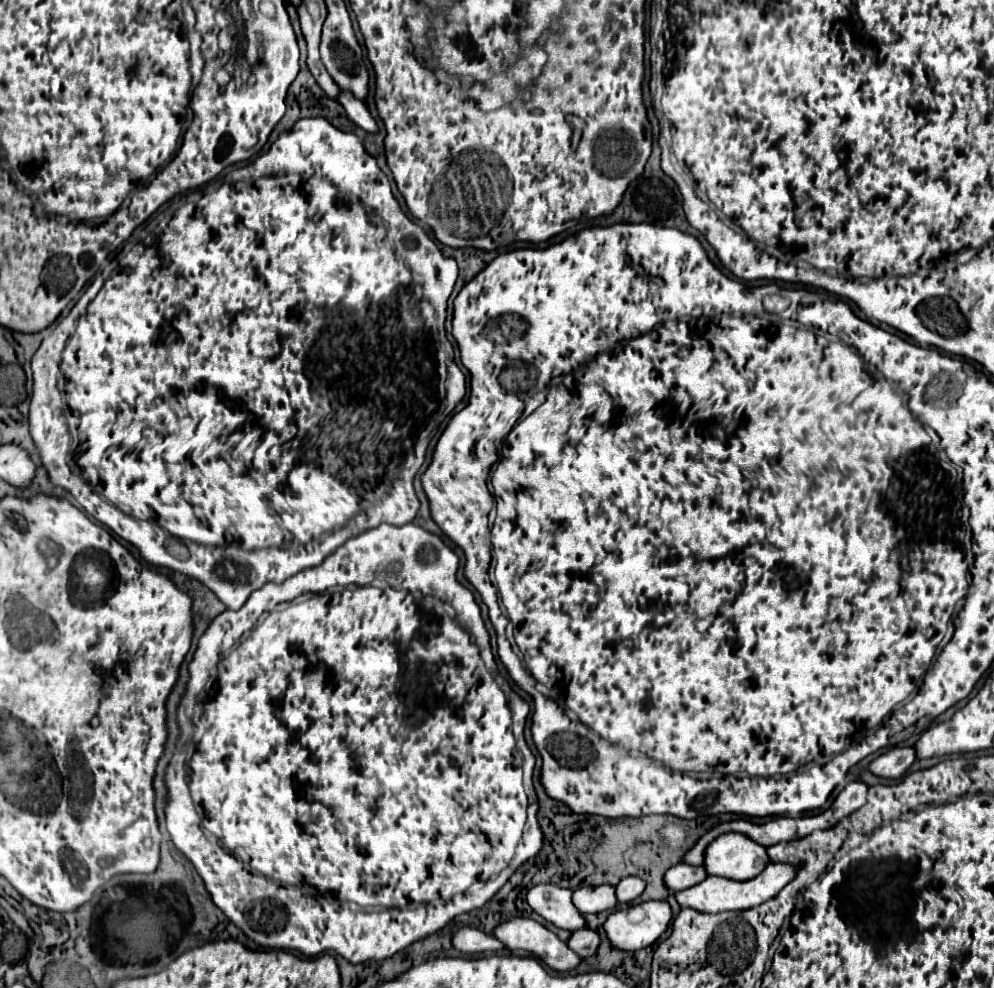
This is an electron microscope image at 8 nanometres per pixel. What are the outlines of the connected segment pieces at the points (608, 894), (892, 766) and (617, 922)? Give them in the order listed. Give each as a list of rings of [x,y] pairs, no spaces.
[[[611,885],[581,887],[573,893],[573,899],[575,899],[575,907],[579,907],[579,911],[583,915],[601,913],[601,911],[609,911],[609,909],[617,907],[615,887],[611,887]]]
[[[893,747],[893,749],[887,749],[885,753],[881,753],[869,765],[869,769],[879,777],[897,779],[911,767],[915,757],[917,757],[915,747]]]
[[[645,901],[613,911],[605,921],[605,931],[617,949],[637,951],[653,945],[667,931],[671,915],[667,901]]]

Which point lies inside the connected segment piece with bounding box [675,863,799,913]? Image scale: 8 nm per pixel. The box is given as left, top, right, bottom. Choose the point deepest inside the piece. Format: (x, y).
(716, 894)

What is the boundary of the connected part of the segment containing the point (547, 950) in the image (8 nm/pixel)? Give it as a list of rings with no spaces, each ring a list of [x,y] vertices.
[[[509,919],[493,933],[507,949],[525,951],[555,971],[571,971],[581,963],[581,957],[567,947],[553,931],[533,919]]]

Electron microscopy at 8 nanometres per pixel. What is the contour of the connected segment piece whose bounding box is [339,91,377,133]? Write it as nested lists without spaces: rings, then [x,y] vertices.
[[[341,91],[339,103],[345,107],[347,117],[349,117],[357,127],[361,127],[361,129],[367,131],[367,133],[377,133],[377,121],[371,117],[371,113],[369,113],[369,109],[367,109],[367,105],[365,105],[363,101],[355,99],[355,97],[353,97],[351,93],[347,93],[347,91]]]

